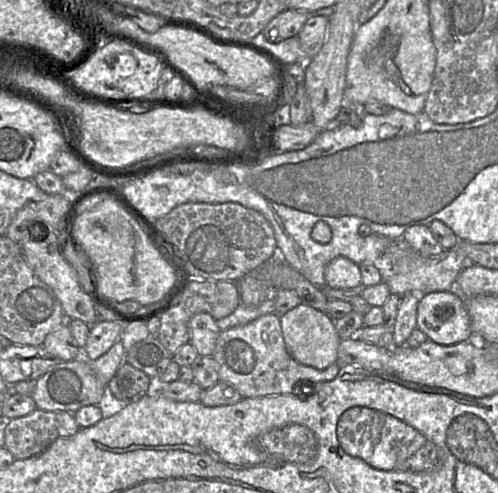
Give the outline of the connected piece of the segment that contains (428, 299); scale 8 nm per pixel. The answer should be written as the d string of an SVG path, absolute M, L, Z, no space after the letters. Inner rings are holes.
M455 290L421 295L417 328L429 340L444 346L471 341L474 337L465 299Z

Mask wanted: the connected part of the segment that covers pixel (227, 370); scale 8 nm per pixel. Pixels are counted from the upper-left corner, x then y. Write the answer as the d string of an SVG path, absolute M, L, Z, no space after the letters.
M276 313L220 331L212 357L218 364L219 379L233 385L243 398L289 393L304 398L299 390L303 385L331 381L343 366L333 364L326 369L316 369L296 362L286 349L280 315Z

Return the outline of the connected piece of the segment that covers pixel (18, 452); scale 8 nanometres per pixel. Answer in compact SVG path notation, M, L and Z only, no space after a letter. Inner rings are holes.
M36 408L26 416L4 421L1 441L16 460L21 460L39 455L57 438L72 436L79 429L71 412Z

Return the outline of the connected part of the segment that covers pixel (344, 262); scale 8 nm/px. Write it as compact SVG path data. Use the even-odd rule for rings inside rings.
M336 257L325 268L325 282L332 289L361 289L360 267L345 257Z

